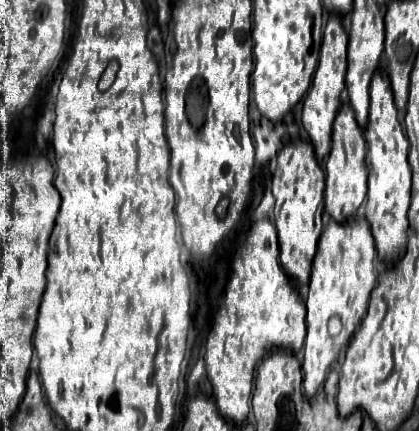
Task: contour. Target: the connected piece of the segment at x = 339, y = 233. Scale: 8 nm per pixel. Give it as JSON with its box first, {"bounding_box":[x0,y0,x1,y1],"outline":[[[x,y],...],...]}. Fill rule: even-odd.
{"bounding_box":[303,218,377,398],"outline":[[[353,218],[349,220],[349,224],[337,224],[335,220],[329,220],[321,232],[317,254],[311,266],[307,300],[305,300],[307,338],[305,338],[305,358],[303,358],[303,374],[305,374],[303,390],[309,398],[315,396],[315,392],[323,386],[329,370],[337,362],[339,350],[349,342],[361,318],[365,316],[369,294],[377,278],[375,254],[377,254],[375,240],[371,236],[365,218]]]}

